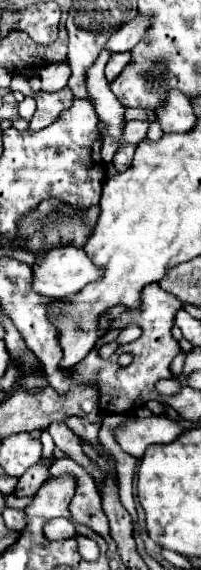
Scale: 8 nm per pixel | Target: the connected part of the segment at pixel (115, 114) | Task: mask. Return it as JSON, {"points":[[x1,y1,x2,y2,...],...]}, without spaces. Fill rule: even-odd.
{"points":[[104,49,98,57,98,61,92,65,90,73,86,73,86,81,90,87,92,103,98,113,98,119,104,123,104,135,112,135,114,139,120,139,124,129,124,107,114,97,114,93,108,87,108,81,104,77,104,65,110,59,112,51]]}

